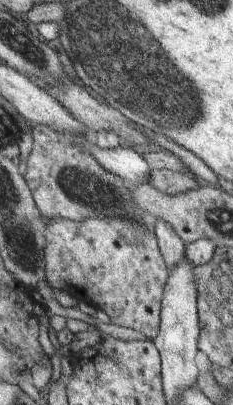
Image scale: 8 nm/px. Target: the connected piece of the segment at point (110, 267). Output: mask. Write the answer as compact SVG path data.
M101 215L100 217L89 217L89 219L85 219L85 221L72 221L65 219L64 217L55 216L50 220L47 220L47 229L45 230L47 245L45 249L43 249L44 264L42 270L45 271L45 278L52 287L63 290L77 298L79 301L89 303L89 305L105 311L110 317L111 323L117 326L142 331L148 337L154 338L157 336L159 328L161 327L161 302L163 299L163 293L165 293L165 284L168 280L169 271L167 265L165 265L165 260L161 255L158 241L153 232L148 232L146 225L139 225L139 223L133 221L133 219L127 222L126 219L121 219L121 216L123 215L116 216L115 219L112 217L109 219L103 219L103 215Z

